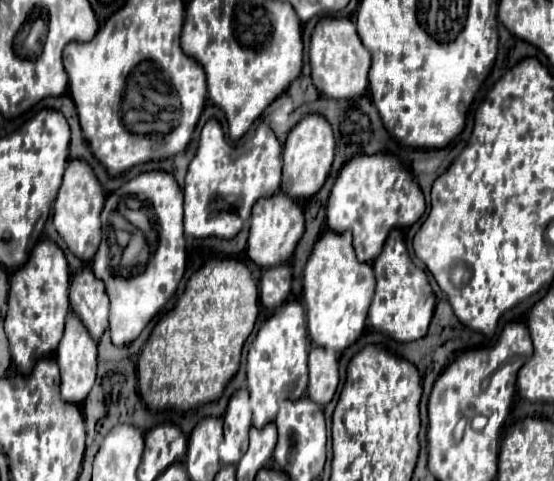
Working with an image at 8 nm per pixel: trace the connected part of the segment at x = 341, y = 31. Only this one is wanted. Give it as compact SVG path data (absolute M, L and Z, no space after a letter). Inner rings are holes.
M325 17L317 23L311 35L311 77L317 91L329 99L355 99L367 91L367 73L371 65L371 55L363 47L355 23L351 19L331 19Z

